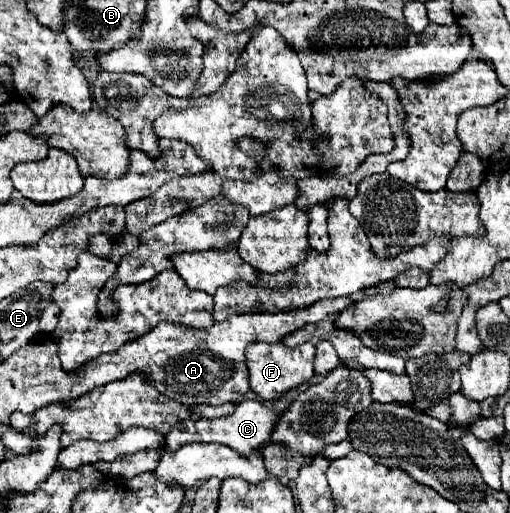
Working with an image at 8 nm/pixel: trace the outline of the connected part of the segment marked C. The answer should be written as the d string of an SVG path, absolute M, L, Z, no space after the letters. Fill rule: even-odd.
M243 400L235 406L235 412L229 416L221 416L221 418L213 418L213 420L199 418L197 422L187 418L183 422L177 422L177 426L167 434L167 450L177 450L179 446L183 446L187 442L217 442L217 444L225 444L245 456L255 450L263 450L267 446L269 434L273 432L277 420L279 420L277 410L267 408L263 402L257 402L257 400Z

